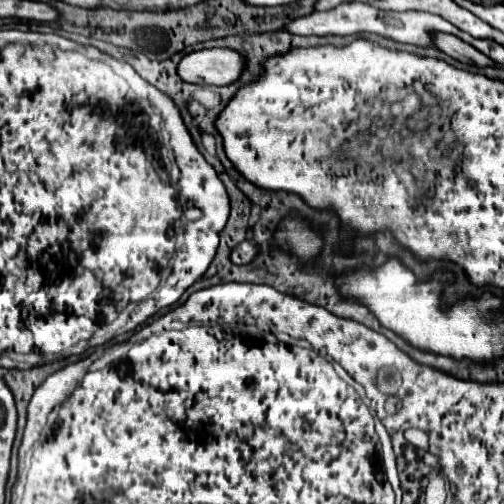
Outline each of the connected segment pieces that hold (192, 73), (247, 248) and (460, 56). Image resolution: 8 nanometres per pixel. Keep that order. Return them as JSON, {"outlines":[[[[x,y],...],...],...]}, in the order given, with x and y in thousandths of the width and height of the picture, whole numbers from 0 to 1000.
{"outlines":[[[[403,95],[363,111],[351,147],[363,163],[395,171],[450,171],[478,147],[482,115],[462,99]]],[[[478,480],[462,500],[458,500],[458,520],[462,524],[494,524],[506,508],[506,488],[498,480]]],[[[859,63],[855,67],[855,83],[863,95],[879,99],[887,111],[923,123],[923,127],[946,127],[946,131],[978,131],[978,123],[954,107],[950,99],[942,99],[938,91],[923,87],[919,79],[911,79],[907,71],[895,67],[879,67],[879,63]]]]}

